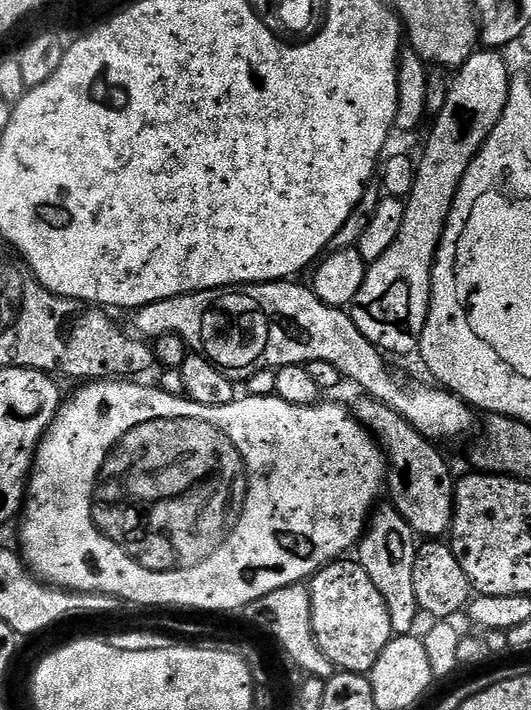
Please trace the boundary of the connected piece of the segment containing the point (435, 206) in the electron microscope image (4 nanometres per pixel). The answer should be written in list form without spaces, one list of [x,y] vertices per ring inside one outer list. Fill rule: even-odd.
[[[477,50],[461,68],[455,69],[446,106],[431,121],[432,133],[424,144],[424,157],[419,157],[416,165],[416,181],[404,206],[406,218],[402,218],[402,231],[394,246],[368,265],[362,290],[352,299],[352,321],[378,349],[419,349],[432,301],[432,266],[460,183],[506,110],[510,71],[500,56],[503,55],[496,50]]]

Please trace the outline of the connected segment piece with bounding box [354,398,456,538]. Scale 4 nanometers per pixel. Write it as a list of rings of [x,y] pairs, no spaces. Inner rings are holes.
[[[360,398],[354,415],[380,445],[388,462],[387,487],[392,488],[394,508],[409,523],[417,537],[444,538],[449,535],[456,506],[454,475],[437,445],[410,426],[390,406],[371,398]]]

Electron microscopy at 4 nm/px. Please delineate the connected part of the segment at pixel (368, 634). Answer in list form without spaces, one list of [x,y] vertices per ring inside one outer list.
[[[341,558],[325,564],[311,577],[310,606],[314,638],[322,654],[326,654],[339,671],[371,673],[378,654],[391,642],[393,632],[387,604],[359,562]]]

